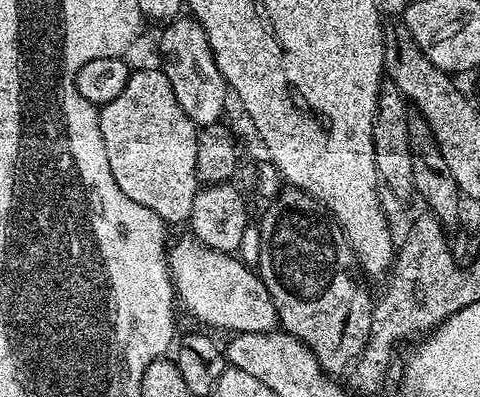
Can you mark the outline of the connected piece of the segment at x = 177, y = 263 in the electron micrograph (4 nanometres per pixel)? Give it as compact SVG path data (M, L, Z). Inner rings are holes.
M192 235L171 244L166 254L175 294L198 320L235 334L268 332L277 328L279 319L269 291L259 274L237 256L212 250Z

